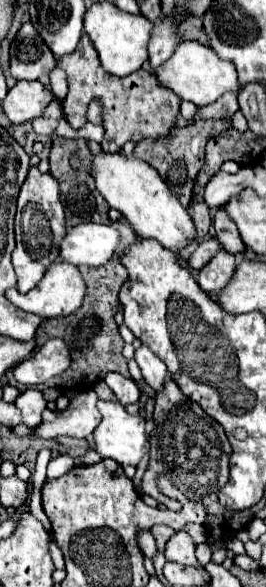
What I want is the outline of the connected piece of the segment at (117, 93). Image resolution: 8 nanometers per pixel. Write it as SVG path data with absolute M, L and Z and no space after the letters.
M83 33L77 49L71 55L59 57L57 67L61 67L67 73L67 83L69 83L69 93L61 101L63 115L69 121L73 129L81 129L87 121L87 107L93 99L101 99L105 113L103 113L103 127L105 127L105 139L101 143L103 151L115 153L119 151L127 141L141 141L141 139L161 139L167 135L167 131L175 125L175 117L179 113L179 103L181 99L167 87L163 87L157 79L155 73L149 73L145 69L139 69L127 77L115 77L103 71L97 51Z

